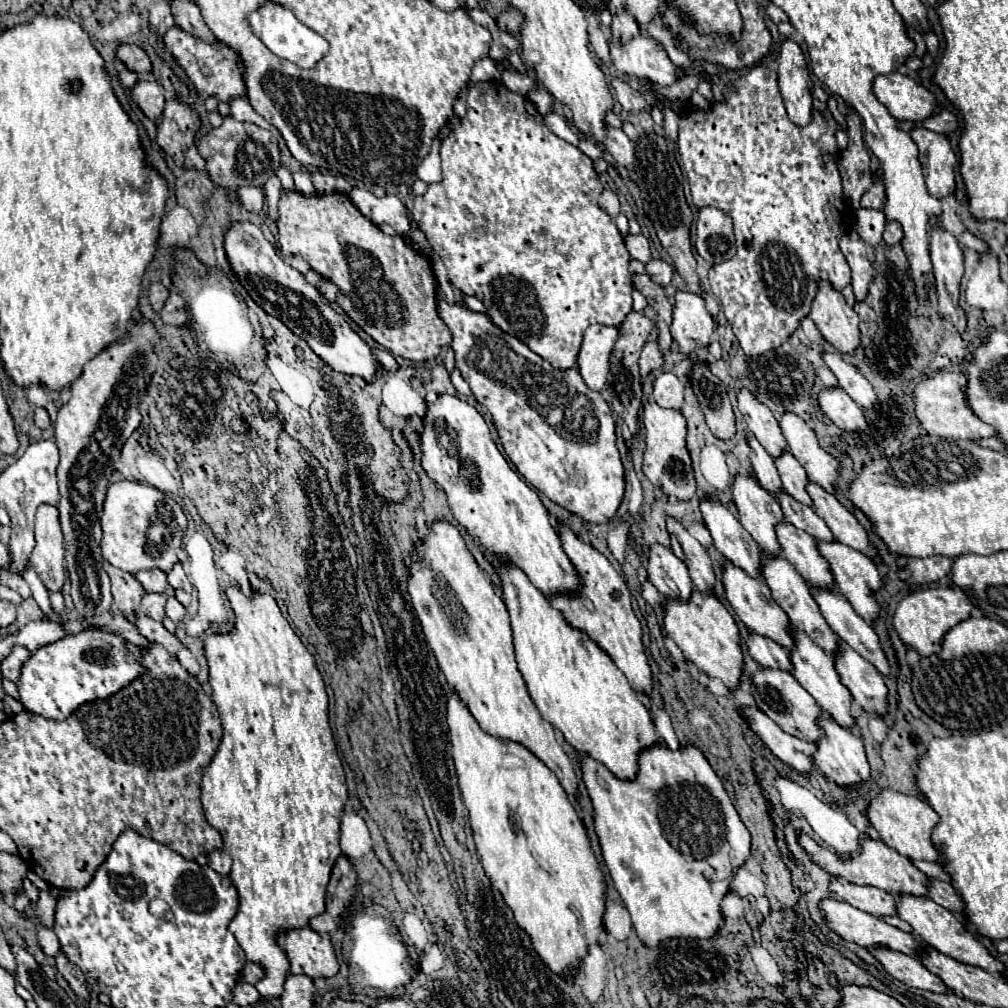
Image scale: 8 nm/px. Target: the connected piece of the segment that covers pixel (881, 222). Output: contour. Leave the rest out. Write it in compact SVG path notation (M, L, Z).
M860 207L856 210L856 225L854 227L866 243L876 245L882 239L882 233L886 227L884 209L873 210Z

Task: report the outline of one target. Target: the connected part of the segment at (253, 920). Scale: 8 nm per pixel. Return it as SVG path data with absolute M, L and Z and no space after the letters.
M234 585L226 589L226 595L236 615L234 627L230 633L212 633L204 639L212 701L220 713L224 735L202 777L202 807L208 823L220 831L224 851L234 861L230 879L238 889L240 907L228 929L234 933L248 961L260 963L266 969L266 977L256 983L256 989L264 999L272 999L282 995L290 969L274 935L278 931L306 927L312 917L324 913L326 885L332 865L340 855L338 829L344 803L348 801L348 789L328 721L326 685L316 659L282 617L272 595L260 591L246 595Z

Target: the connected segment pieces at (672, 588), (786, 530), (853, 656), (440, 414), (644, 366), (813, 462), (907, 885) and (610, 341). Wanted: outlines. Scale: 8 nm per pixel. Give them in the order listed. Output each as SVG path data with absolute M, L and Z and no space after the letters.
M660 543L650 545L648 555L648 579L654 583L654 587L666 595L686 601L692 593L692 581L688 575L688 569L684 561L680 561L670 549L666 549Z
M786 521L776 525L776 535L784 557L812 587L830 587L834 583L828 561L818 553L816 539L812 535Z
M838 639L838 653L834 657L834 667L840 675L842 685L850 691L852 699L864 711L886 711L886 685L878 669L860 657L848 643Z
M438 395L434 403L426 403L426 415L422 417L422 431L418 435L424 471L446 491L454 517L488 551L486 555L506 553L510 561L518 565L528 575L532 585L538 587L544 595L554 593L554 589L578 589L578 577L574 577L574 567L562 551L558 533L550 523L546 507L542 505L538 493L524 479L520 479L516 471L512 471L492 441L490 429L476 407L458 399L456 395Z
M648 341L644 343L644 349L642 349L642 355L640 355L640 373L642 375L648 375L650 371L662 367L664 359L662 359L662 353L660 353L660 347L656 341Z
M784 411L778 425L788 443L788 449L806 469L808 479L818 483L826 491L834 493L834 481L838 477L836 473L838 461L818 445L816 433L810 429L810 425L792 411Z
M796 831L798 843L804 847L804 851L810 855L810 859L822 867L824 871L828 871L830 875L838 877L838 879L846 879L848 883L854 885L872 885L878 887L886 893L892 895L900 895L900 893L912 893L912 895L926 895L926 875L922 871L918 871L908 857L902 857L900 853L896 853L892 847L884 845L882 841L874 841L874 839L864 839L858 859L842 859L838 857L834 851L828 851L826 847L818 845L808 833L804 831Z
M590 325L584 331L584 341L578 353L578 371L584 383L594 391L606 387L606 375L610 371L608 359L616 337L618 329L606 325Z

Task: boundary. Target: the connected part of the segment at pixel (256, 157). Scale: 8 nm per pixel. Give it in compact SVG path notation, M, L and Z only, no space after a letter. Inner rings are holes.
M226 117L224 123L196 141L196 149L206 161L206 173L214 185L222 187L232 203L238 203L238 191L246 185L262 187L266 177L280 169L280 149L272 131L254 123L240 123L234 117Z

